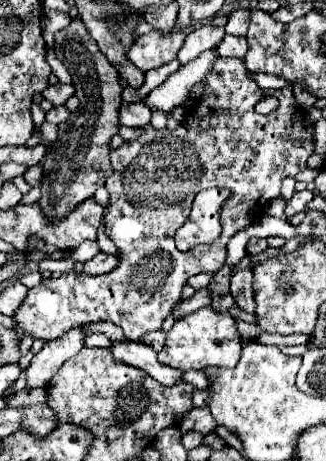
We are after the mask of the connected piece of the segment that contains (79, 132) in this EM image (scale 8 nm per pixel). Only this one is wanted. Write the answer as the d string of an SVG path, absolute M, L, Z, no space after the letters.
M75 18L71 24L55 34L55 54L71 72L73 84L77 88L79 108L59 124L59 136L49 146L43 162L43 182L41 182L41 208L53 220L67 216L83 200L91 198L97 188L113 174L109 164L109 138L117 134L119 128L119 106L121 106L121 84L119 72L109 64L107 56L101 54L95 40L89 36L85 24Z

